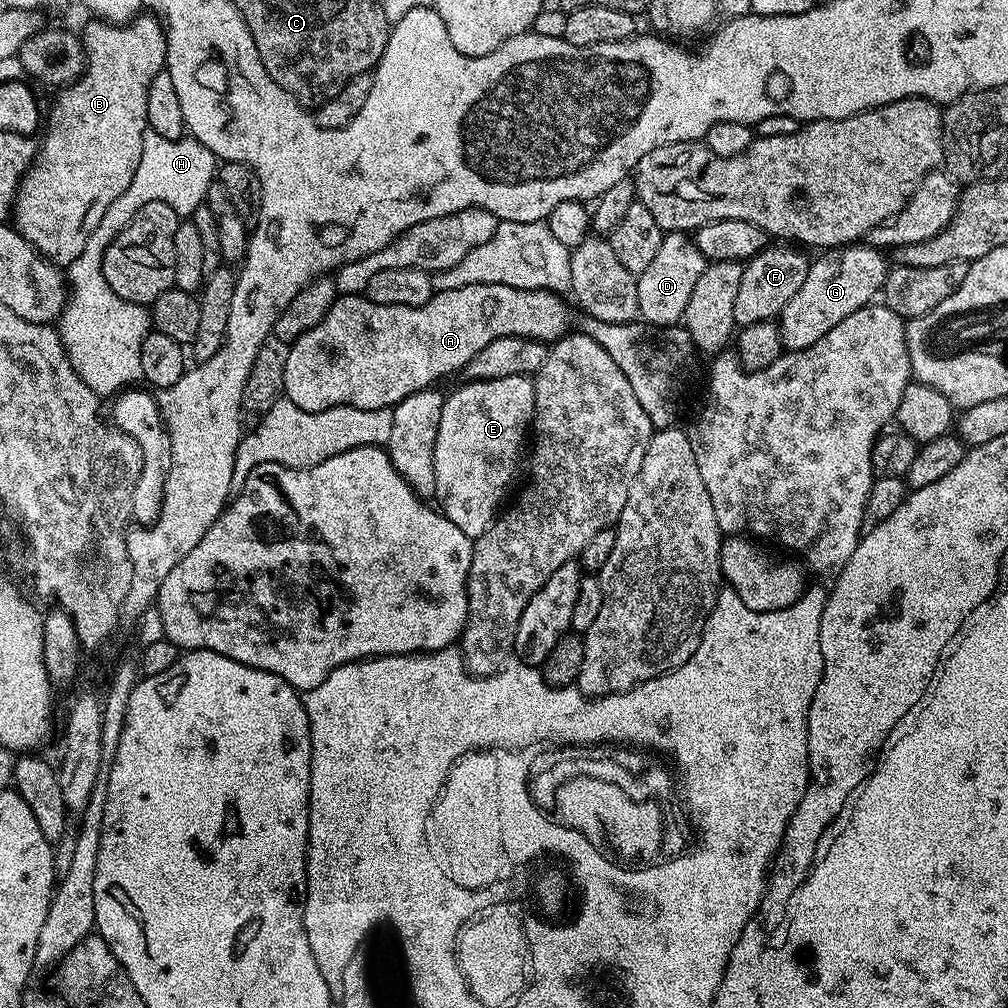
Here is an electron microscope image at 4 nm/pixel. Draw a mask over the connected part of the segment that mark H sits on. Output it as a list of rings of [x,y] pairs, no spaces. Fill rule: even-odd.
[[[151,130],[145,131],[142,138],[142,158],[138,162],[138,170],[134,170],[134,179],[130,182],[130,186],[126,186],[126,190],[122,190],[122,194],[118,194],[114,202],[110,202],[110,210],[102,214],[102,222],[98,222],[90,238],[86,238],[86,250],[82,250],[82,254],[78,254],[78,258],[74,258],[74,262],[67,265],[66,283],[70,291],[68,302],[64,305],[64,313],[60,315],[58,321],[58,331],[74,370],[82,378],[82,382],[86,382],[86,386],[90,386],[90,390],[94,390],[97,396],[111,397],[125,386],[131,385],[133,383],[131,380],[141,379],[142,342],[150,331],[149,309],[142,304],[126,302],[118,298],[114,290],[110,290],[110,282],[106,282],[102,274],[102,258],[105,250],[110,246],[110,242],[114,242],[117,234],[132,221],[134,214],[138,214],[138,210],[146,206],[146,202],[166,202],[175,212],[191,213],[207,201],[208,191],[217,176],[218,158],[202,142],[191,138],[171,140],[162,138],[162,134],[154,134]]]

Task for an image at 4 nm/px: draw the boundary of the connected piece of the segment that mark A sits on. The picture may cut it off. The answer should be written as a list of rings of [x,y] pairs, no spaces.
[[[475,284],[474,286],[458,286],[454,290],[433,291],[430,302],[426,302],[422,306],[382,306],[378,302],[369,300],[367,295],[364,294],[358,296],[337,295],[326,314],[326,318],[322,318],[322,322],[318,322],[318,326],[306,330],[306,334],[302,334],[297,340],[287,345],[284,352],[284,396],[290,402],[294,402],[294,406],[311,412],[321,412],[347,404],[362,410],[393,409],[402,402],[402,398],[410,398],[410,394],[414,394],[418,390],[433,387],[437,383],[435,380],[440,380],[443,376],[458,371],[459,368],[460,371],[467,369],[470,358],[474,358],[474,354],[478,354],[478,350],[490,346],[490,342],[494,342],[494,338],[525,336],[531,340],[555,342],[569,335],[571,328],[568,327],[572,324],[572,312],[568,309],[568,304],[564,299],[563,295],[548,292],[545,288],[515,288],[501,284]]]

